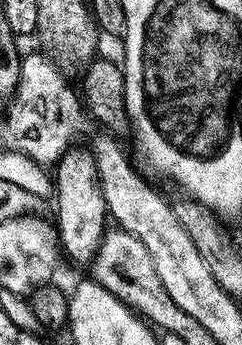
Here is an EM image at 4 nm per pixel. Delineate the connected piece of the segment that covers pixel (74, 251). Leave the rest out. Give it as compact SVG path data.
M75 146L65 150L54 166L54 210L56 206L56 226L60 229L58 242L63 253L65 250L74 261L86 264L99 249L106 231L104 221L107 223L110 215L102 192L95 153L91 149L83 150Z

